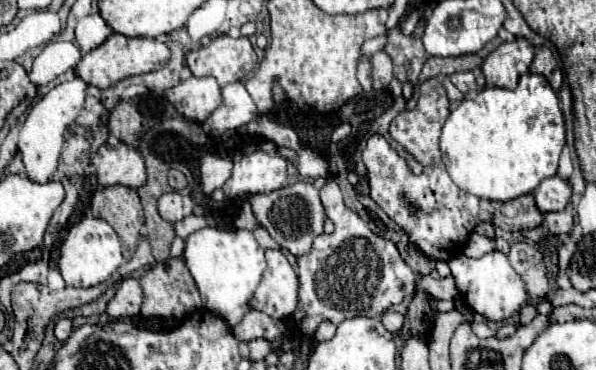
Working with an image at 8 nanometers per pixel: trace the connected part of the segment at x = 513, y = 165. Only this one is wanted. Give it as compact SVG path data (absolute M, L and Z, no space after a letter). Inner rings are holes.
M524 73L516 89L484 87L474 99L464 99L458 109L454 109L446 119L440 137L442 161L452 181L466 193L490 201L510 201L520 195L532 193L544 179L556 175L558 157L564 143L566 127L558 97L550 83L538 73Z

